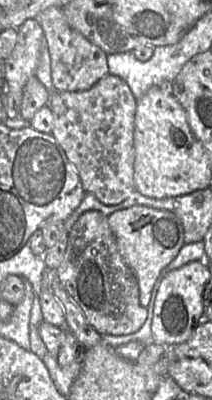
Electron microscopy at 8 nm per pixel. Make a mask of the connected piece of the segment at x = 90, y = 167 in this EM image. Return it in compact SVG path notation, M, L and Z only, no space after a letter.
M108 73L90 89L78 92L50 91L48 106L53 115L52 136L63 148L74 166L85 192L92 193L105 205L116 205L126 200L136 189L134 184L134 120L136 99L128 84Z

